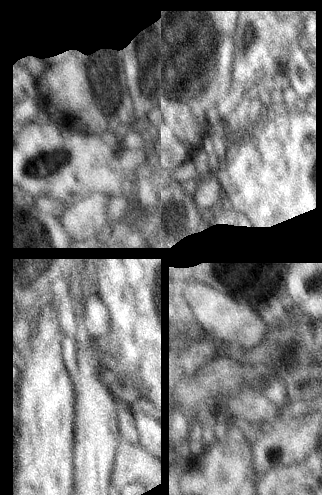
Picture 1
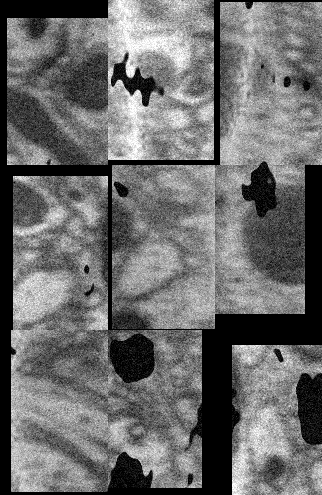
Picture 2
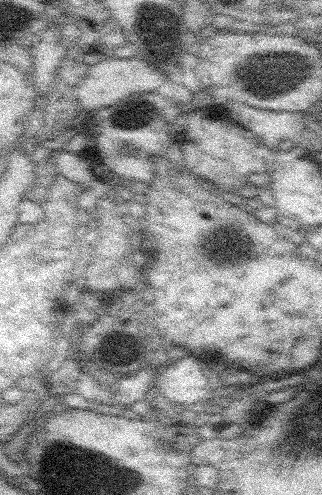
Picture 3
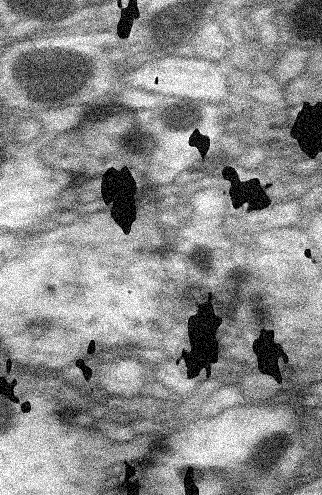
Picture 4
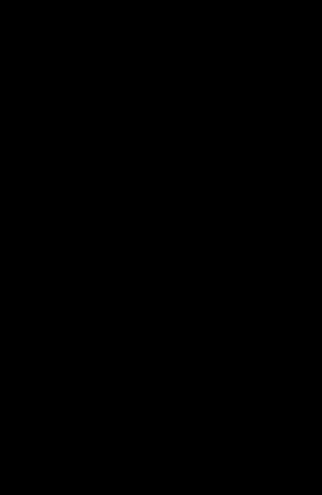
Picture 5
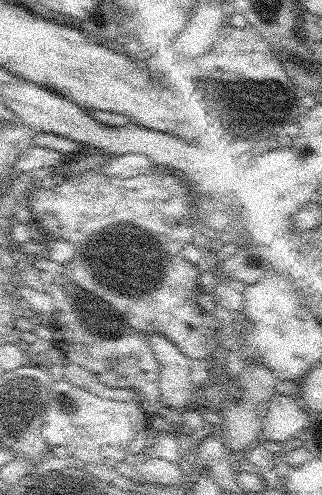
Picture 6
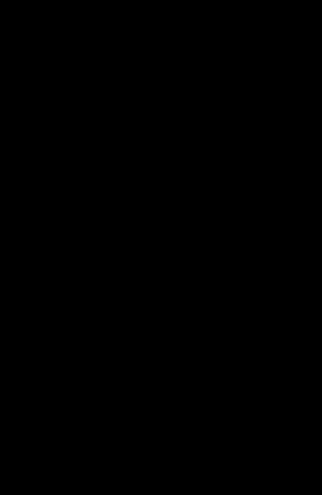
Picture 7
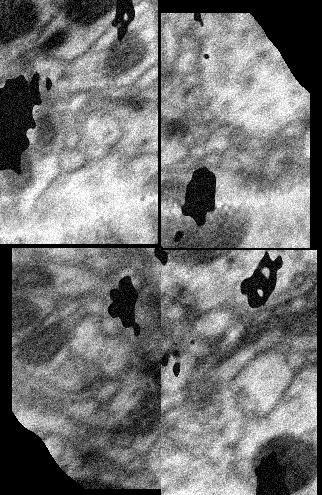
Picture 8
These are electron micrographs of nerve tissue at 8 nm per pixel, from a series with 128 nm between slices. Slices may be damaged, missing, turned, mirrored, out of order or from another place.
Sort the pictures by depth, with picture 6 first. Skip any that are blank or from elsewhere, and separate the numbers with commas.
6, 1, 2, 8, 3, 4

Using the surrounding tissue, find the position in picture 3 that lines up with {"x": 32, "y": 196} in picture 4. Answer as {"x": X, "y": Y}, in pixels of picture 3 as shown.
{"x": 289, "y": 196}

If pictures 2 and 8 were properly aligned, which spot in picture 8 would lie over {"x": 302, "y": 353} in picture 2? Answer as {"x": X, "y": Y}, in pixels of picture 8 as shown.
{"x": 3, "y": 41}

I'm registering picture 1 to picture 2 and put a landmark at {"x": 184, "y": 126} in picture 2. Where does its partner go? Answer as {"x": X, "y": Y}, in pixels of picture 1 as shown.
{"x": 303, "y": 93}

